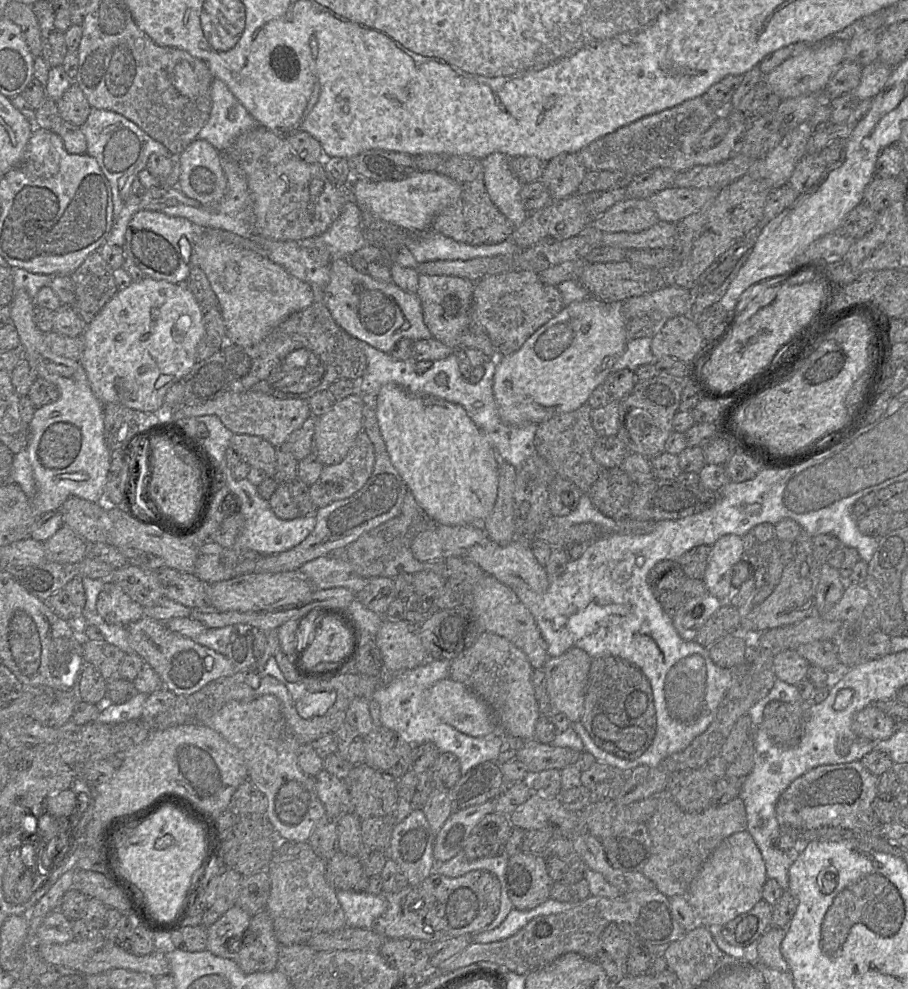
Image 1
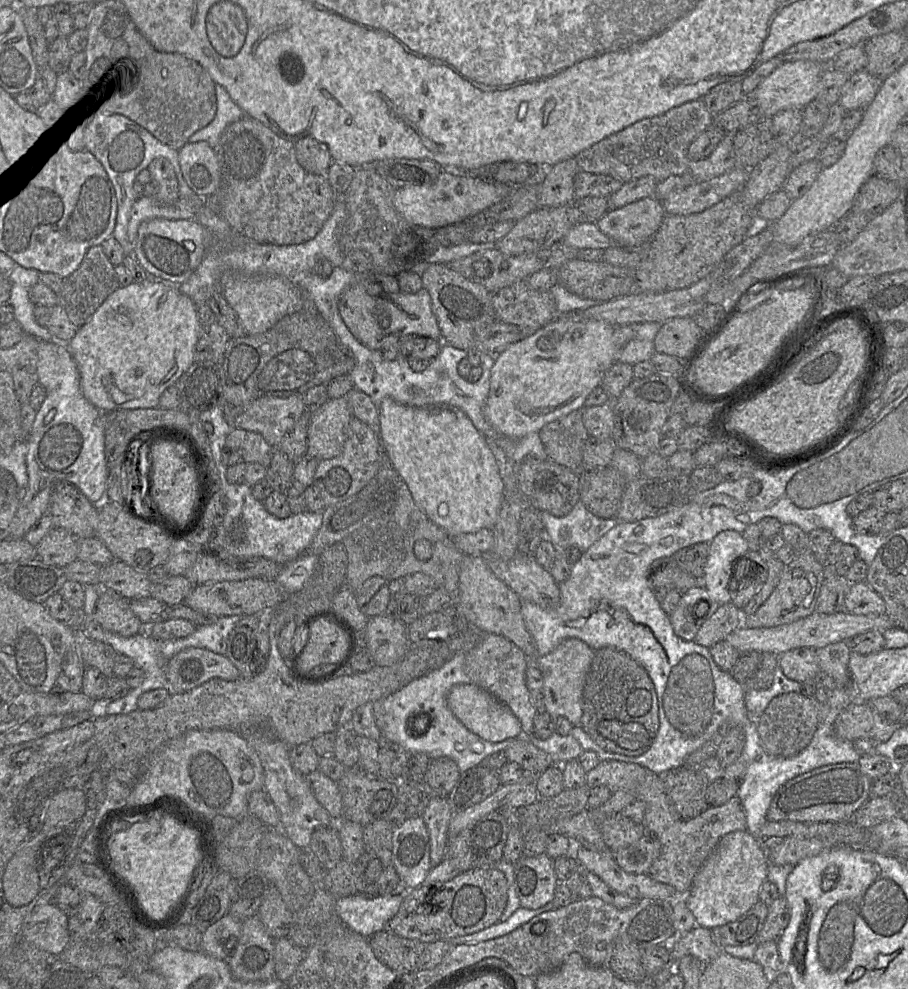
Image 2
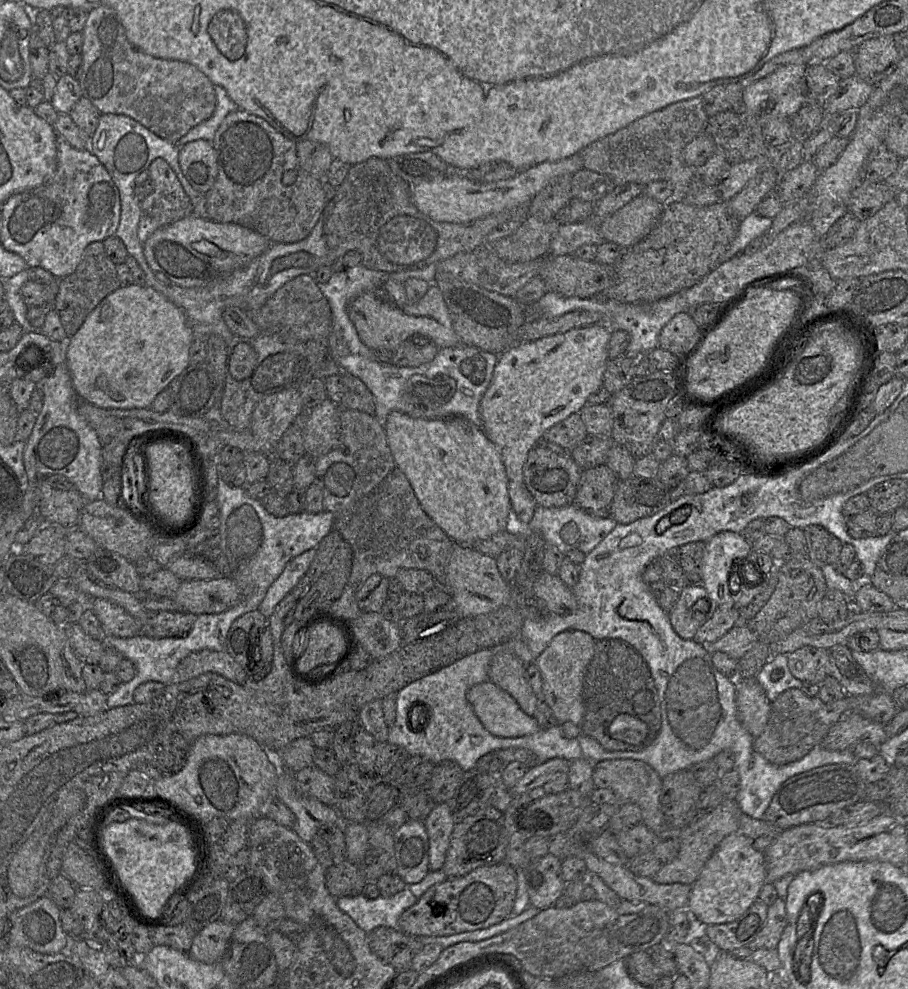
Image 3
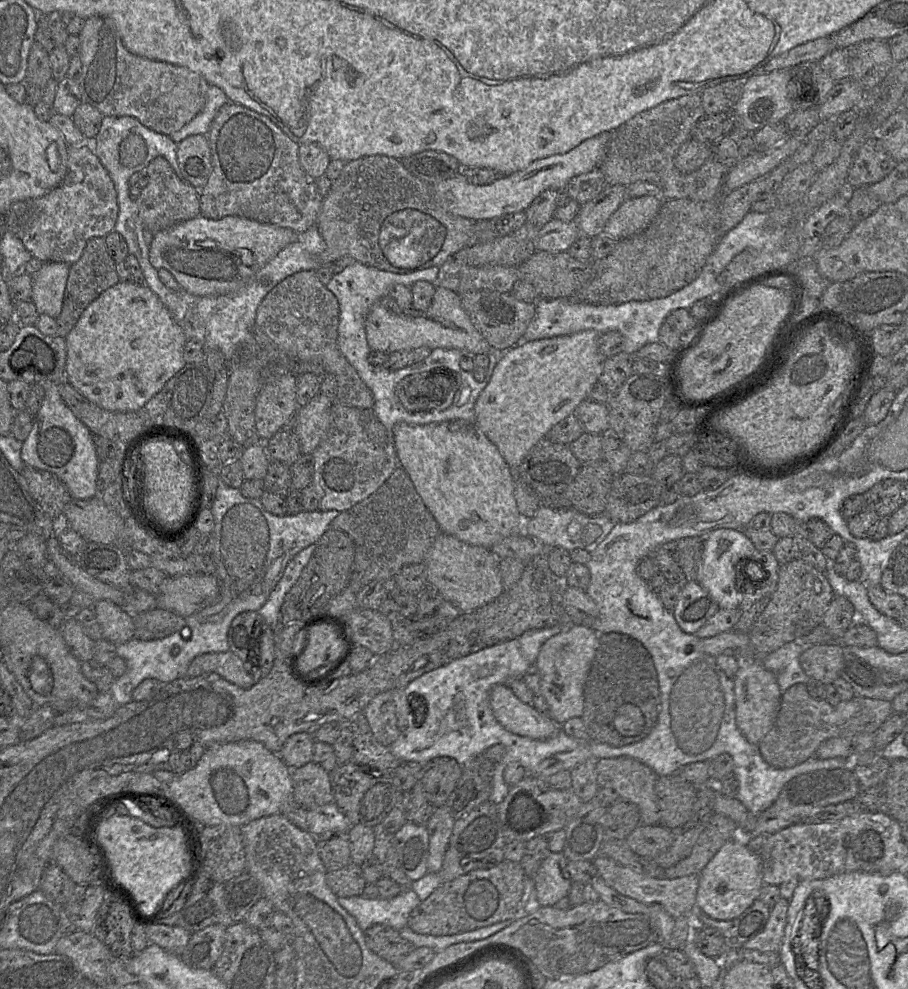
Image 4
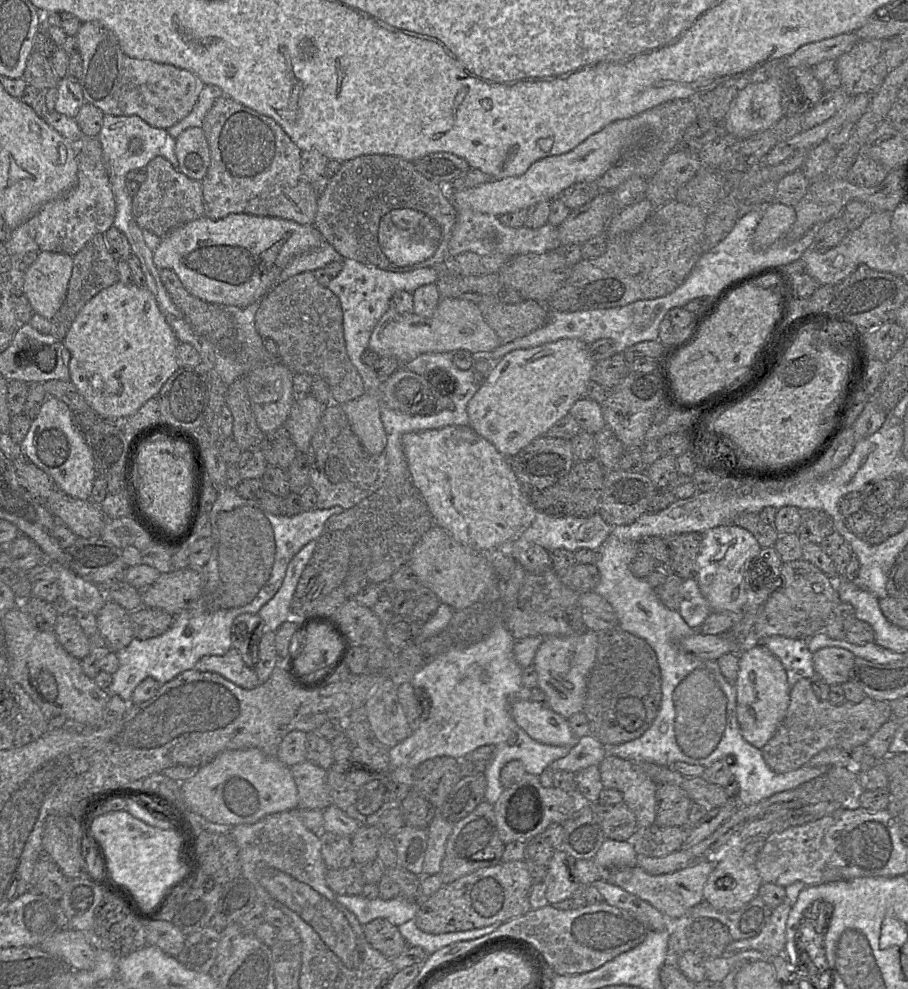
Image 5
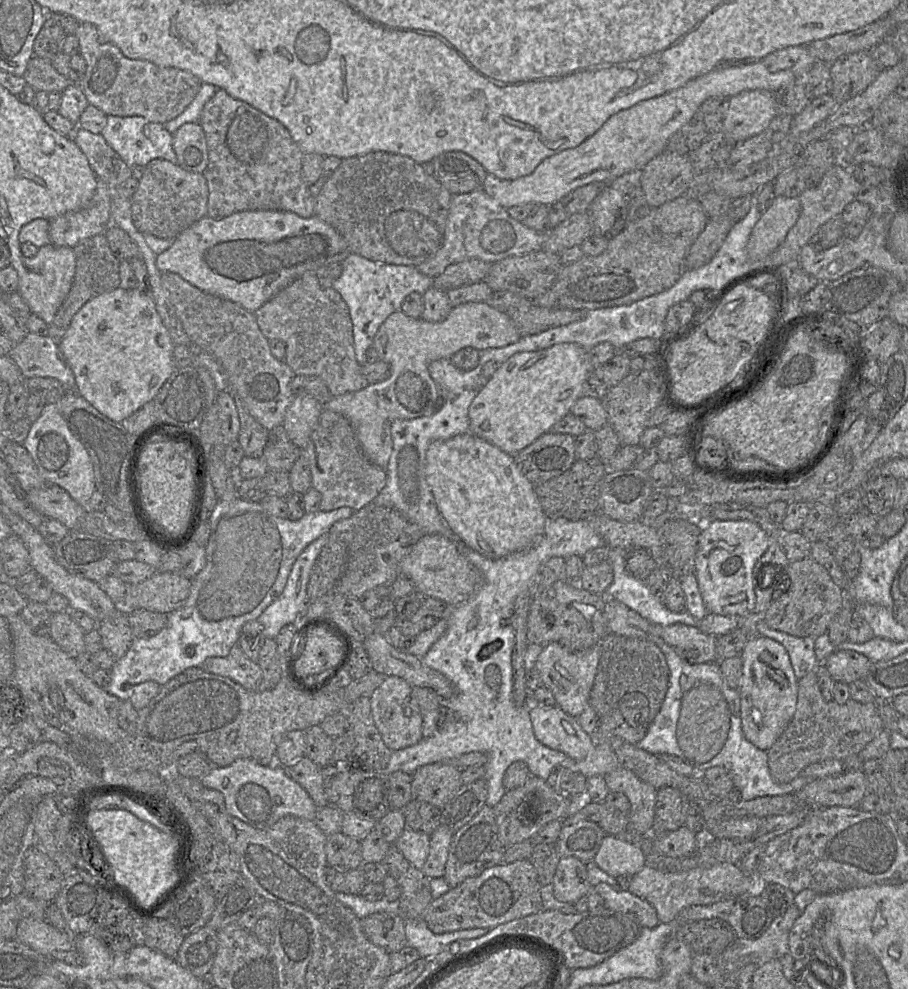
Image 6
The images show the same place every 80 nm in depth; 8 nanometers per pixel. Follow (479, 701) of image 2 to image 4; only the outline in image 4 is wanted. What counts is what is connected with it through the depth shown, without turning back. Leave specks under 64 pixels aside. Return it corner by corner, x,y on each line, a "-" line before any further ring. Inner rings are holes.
497,684
490,692
490,705
497,721
508,731
531,739
547,739
557,734
561,726
548,714
541,714
532,704
523,703
507,684

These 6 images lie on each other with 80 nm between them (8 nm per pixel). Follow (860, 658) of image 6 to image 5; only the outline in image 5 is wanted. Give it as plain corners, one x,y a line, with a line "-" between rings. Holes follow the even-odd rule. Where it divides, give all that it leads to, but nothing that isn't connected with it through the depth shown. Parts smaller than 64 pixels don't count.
825,647
812,655
813,667
829,686
842,685
850,681
855,656
839,647

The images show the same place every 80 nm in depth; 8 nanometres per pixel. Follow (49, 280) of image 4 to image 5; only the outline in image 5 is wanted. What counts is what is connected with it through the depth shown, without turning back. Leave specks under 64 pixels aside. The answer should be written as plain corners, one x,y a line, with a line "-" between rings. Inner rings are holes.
40,251
36,261
24,270
23,295
33,308
49,321
56,315
66,298
69,280
72,274
73,257
58,252

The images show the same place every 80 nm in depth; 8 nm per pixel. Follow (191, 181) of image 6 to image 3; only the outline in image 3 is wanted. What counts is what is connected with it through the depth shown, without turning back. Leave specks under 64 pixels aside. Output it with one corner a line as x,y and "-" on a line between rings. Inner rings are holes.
156,158
147,170
154,190
140,201
142,212
154,219
174,222
191,215
190,198
169,164
163,158

